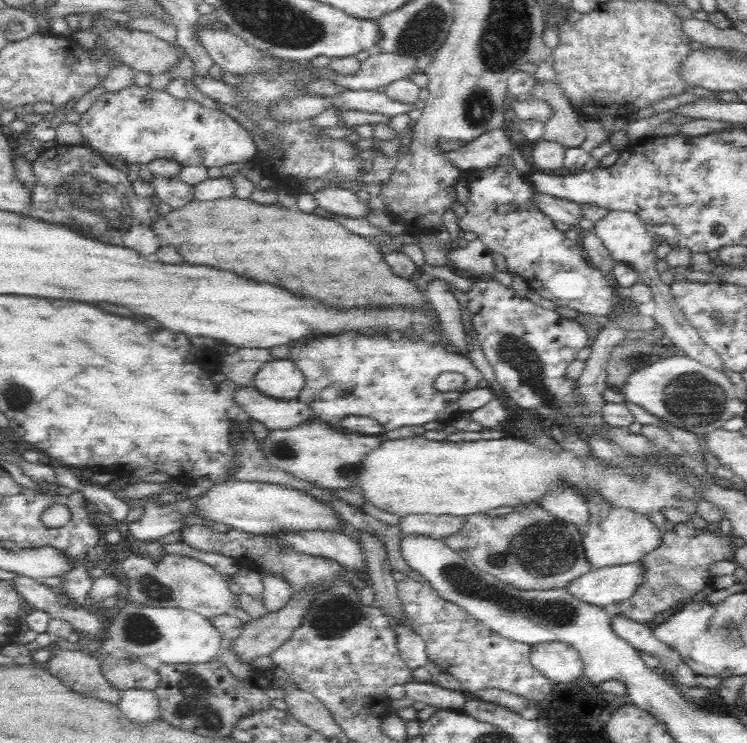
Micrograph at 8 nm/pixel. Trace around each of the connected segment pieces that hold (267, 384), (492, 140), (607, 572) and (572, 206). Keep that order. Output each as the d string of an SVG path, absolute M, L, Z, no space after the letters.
M272 359L252 376L252 386L276 400L296 399L303 384L302 371L288 359Z
M498 129L478 138L472 142L462 144L456 150L442 151L440 153L456 168L466 172L468 170L482 170L491 166L494 168L503 156L510 157L512 144L504 130Z
M643 561L614 567L593 568L568 584L568 592L584 603L602 609L630 600L648 580Z
M537 191L534 196L534 205L554 222L568 224L572 228L576 228L583 217L582 209L577 203L547 196Z

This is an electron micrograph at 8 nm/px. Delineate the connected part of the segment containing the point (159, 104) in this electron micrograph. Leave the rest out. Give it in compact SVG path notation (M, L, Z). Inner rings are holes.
M132 84L117 92L105 91L84 114L80 114L80 120L76 124L82 135L82 146L92 148L100 156L121 160L128 166L147 165L158 159L168 159L183 166L221 167L232 162L246 163L256 152L252 137L234 118L230 118L220 110L207 108L197 101L175 98L166 90L152 89L150 84L147 86Z

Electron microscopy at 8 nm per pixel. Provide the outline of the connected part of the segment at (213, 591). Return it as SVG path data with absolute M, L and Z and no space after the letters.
M168 554L159 560L131 555L120 563L125 574L121 583L127 585L127 598L134 603L150 607L178 608L196 612L208 619L225 614L229 608L238 608L238 602L235 603L226 577L200 560L180 554Z

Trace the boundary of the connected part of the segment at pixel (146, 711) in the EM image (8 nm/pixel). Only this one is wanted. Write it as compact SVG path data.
M128 688L117 702L120 712L136 724L148 724L159 718L158 699L155 692L142 688Z

